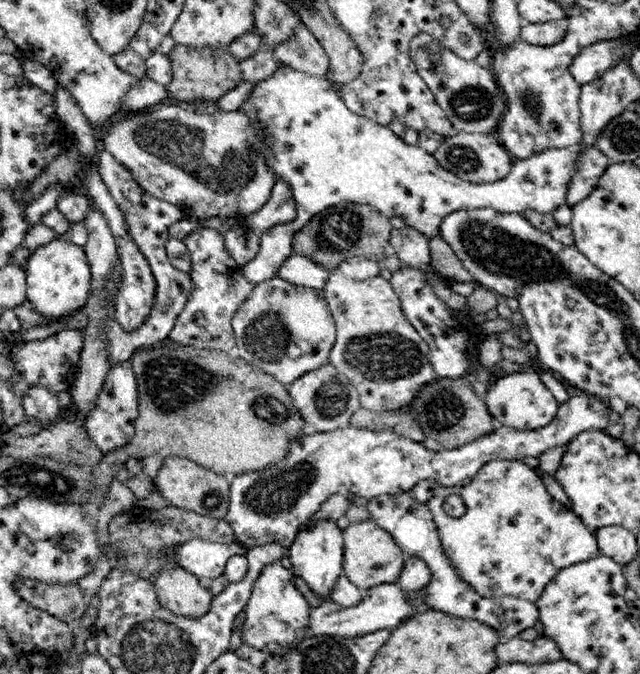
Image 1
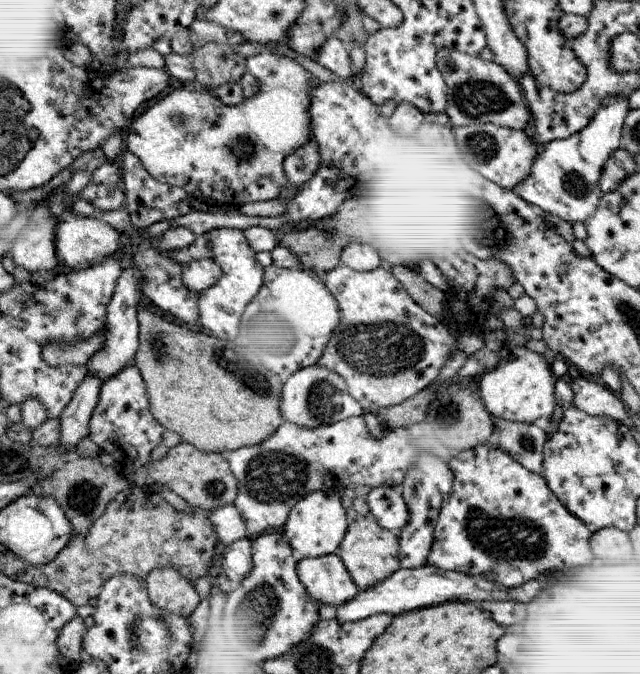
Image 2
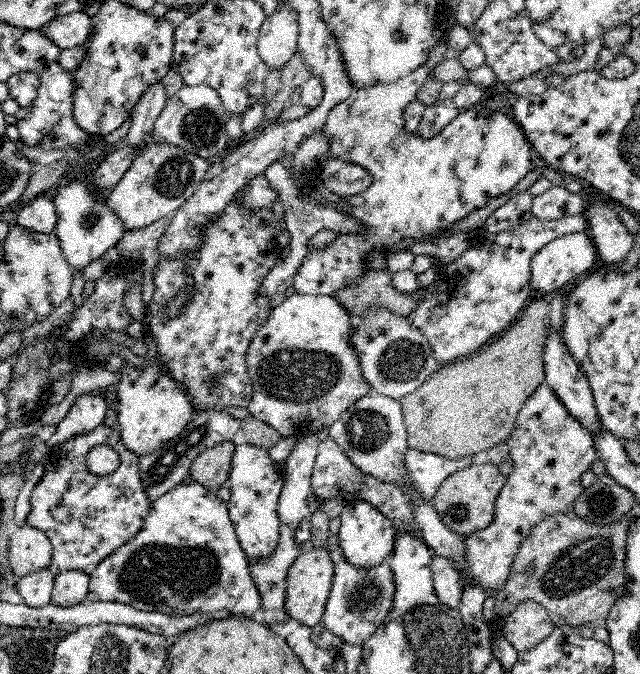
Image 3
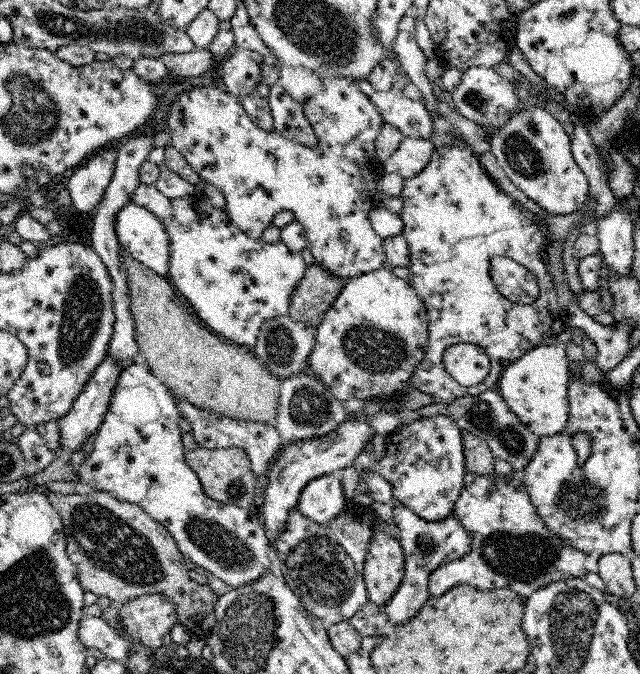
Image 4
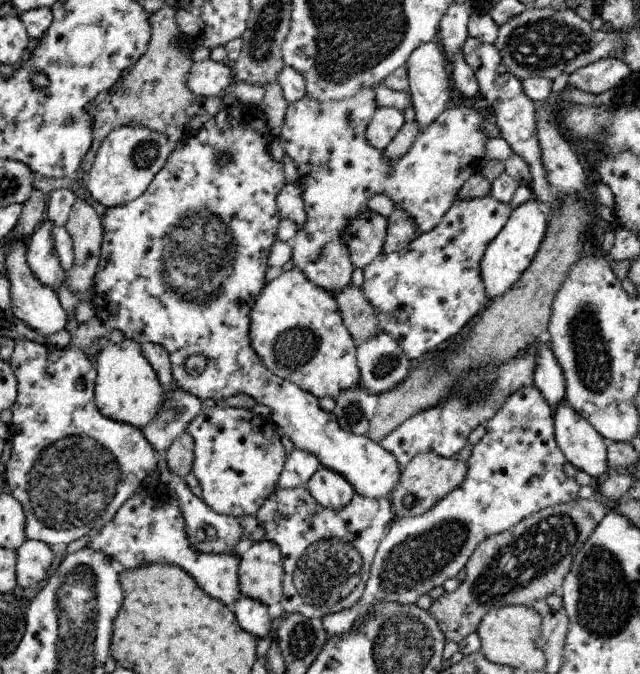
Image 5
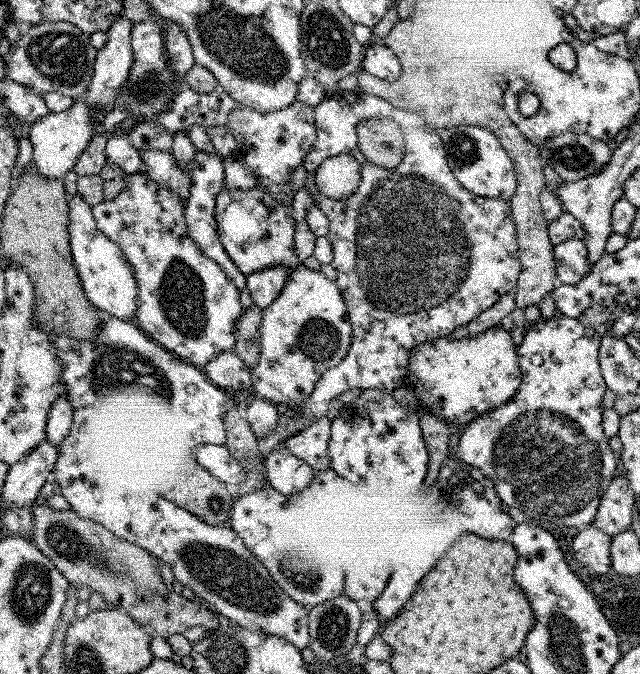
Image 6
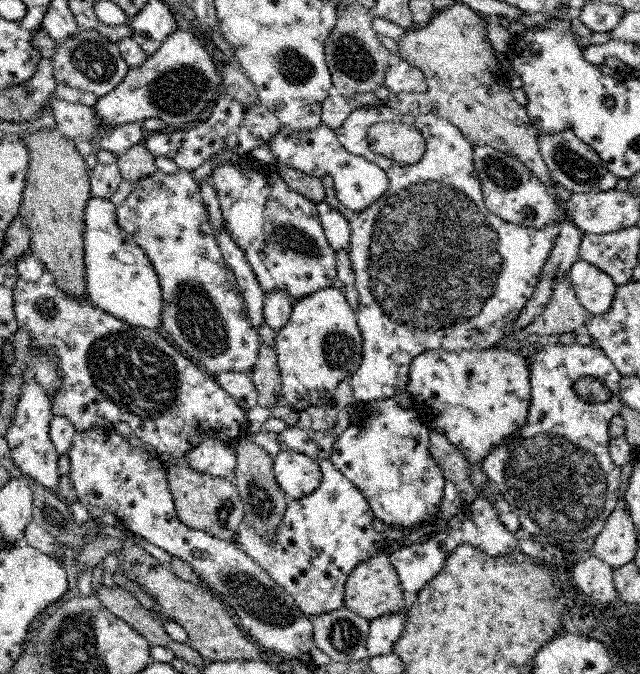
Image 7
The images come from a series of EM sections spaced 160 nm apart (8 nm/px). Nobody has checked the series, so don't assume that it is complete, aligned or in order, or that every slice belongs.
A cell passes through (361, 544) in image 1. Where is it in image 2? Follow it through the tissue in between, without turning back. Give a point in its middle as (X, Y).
(373, 554)

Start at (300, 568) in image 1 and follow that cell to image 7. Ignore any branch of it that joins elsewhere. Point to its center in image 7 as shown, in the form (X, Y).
(299, 475)

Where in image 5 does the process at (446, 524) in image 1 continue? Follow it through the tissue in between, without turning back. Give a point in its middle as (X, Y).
(147, 528)

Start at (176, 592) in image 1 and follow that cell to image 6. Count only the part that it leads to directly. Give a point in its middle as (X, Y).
(109, 644)

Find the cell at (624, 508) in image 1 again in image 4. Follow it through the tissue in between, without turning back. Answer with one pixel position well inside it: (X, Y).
(591, 505)

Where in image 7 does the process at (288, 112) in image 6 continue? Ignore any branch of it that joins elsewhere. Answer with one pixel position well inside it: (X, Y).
(358, 183)

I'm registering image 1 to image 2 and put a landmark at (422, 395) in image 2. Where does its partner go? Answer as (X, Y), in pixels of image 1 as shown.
(418, 404)

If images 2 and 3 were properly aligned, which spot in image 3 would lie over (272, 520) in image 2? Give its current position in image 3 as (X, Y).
(405, 542)

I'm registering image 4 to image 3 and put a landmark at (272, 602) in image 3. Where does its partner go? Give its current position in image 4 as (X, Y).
(416, 579)

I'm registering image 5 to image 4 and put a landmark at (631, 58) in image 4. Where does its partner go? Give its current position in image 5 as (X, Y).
(44, 43)

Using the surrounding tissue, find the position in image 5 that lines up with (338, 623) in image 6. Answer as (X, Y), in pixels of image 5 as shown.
(294, 629)

